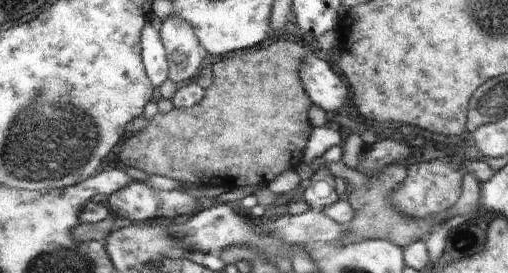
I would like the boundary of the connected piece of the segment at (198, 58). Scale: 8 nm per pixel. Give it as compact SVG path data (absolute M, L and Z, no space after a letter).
M171 16L161 22L162 25L159 31L168 58L168 78L181 86L195 78L198 72L197 68L201 66L201 61L206 57L207 52L199 44L198 38L189 23Z

